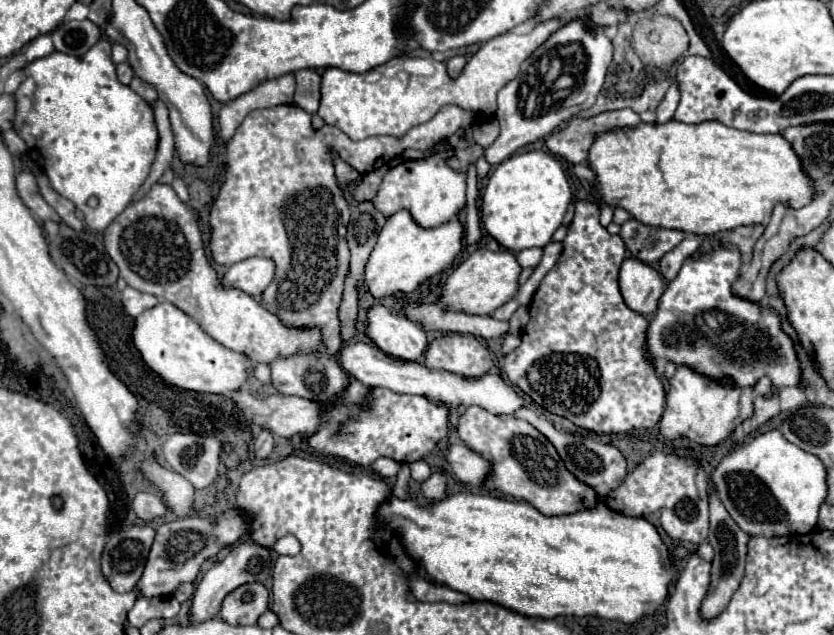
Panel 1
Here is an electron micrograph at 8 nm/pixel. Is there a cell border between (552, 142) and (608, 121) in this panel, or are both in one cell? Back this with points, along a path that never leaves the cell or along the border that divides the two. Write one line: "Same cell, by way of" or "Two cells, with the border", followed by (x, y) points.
Same cell, by way of (560, 136), (606, 123)

